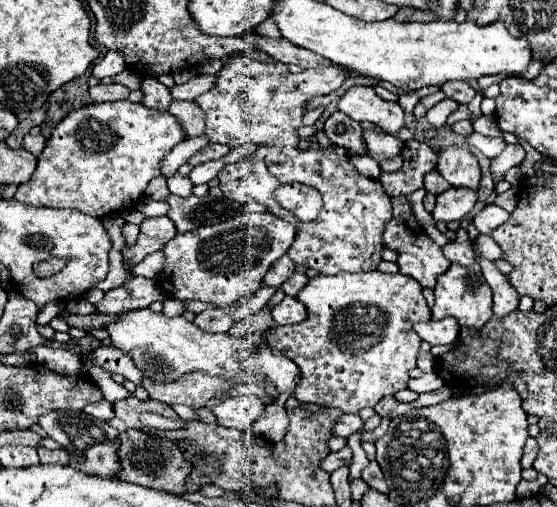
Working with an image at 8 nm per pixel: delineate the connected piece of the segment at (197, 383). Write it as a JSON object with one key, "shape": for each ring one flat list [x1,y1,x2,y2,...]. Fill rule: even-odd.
{"shape":[[186,375,176,383,152,383,150,379,144,379,142,387,156,401,162,401,168,405,184,403,192,409,198,409,198,407,204,407,204,403,212,399,216,391,220,391,220,387,228,387,228,383,220,379,212,379,208,375]]}

